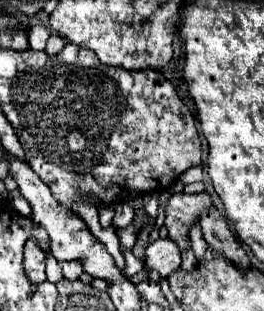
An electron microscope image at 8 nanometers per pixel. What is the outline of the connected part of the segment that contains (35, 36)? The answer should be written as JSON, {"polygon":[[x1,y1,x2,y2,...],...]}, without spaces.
{"polygon":[[40,25,30,27,30,29,28,29,28,41,30,41,30,49,34,49,34,51,42,51,42,49,46,47,48,37,50,37,50,31,48,31,46,27,40,27]]}

